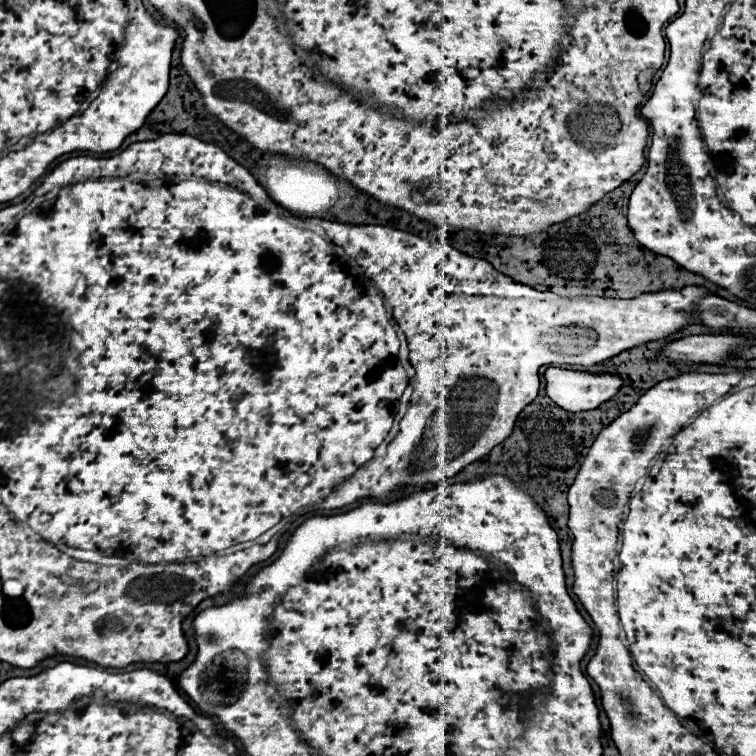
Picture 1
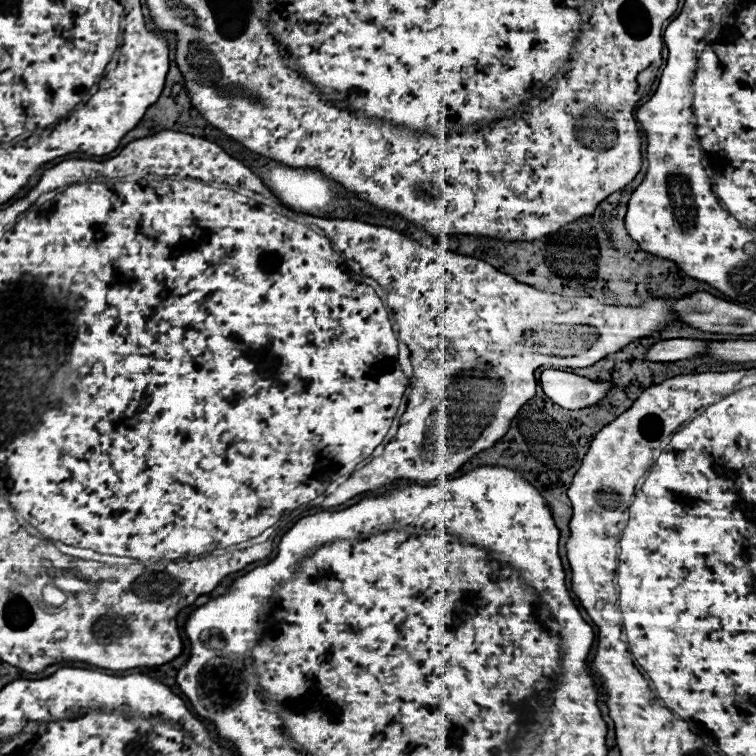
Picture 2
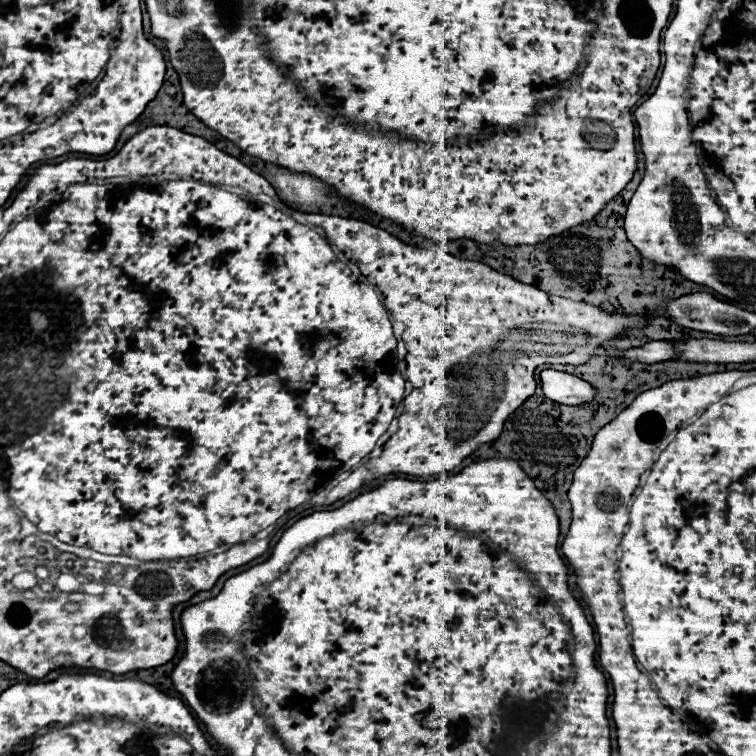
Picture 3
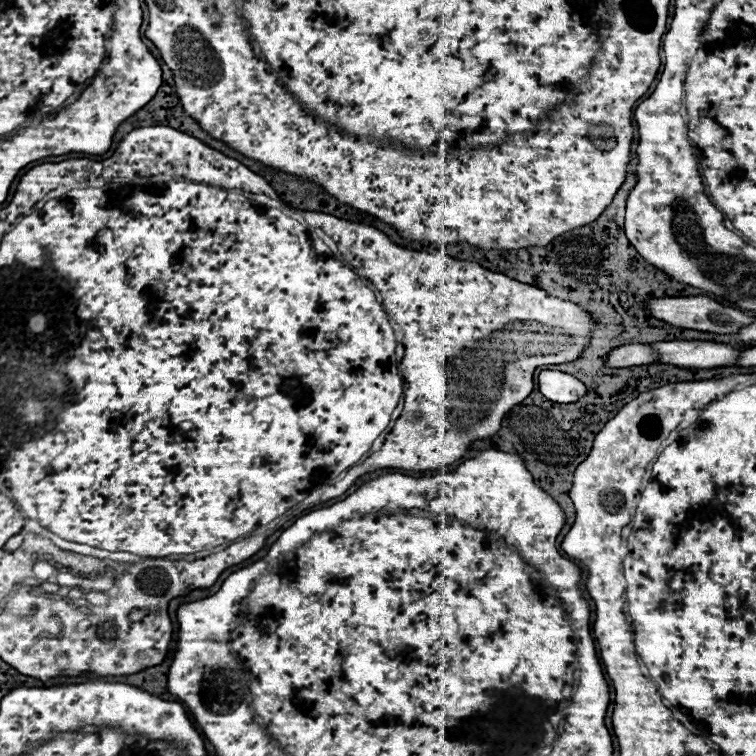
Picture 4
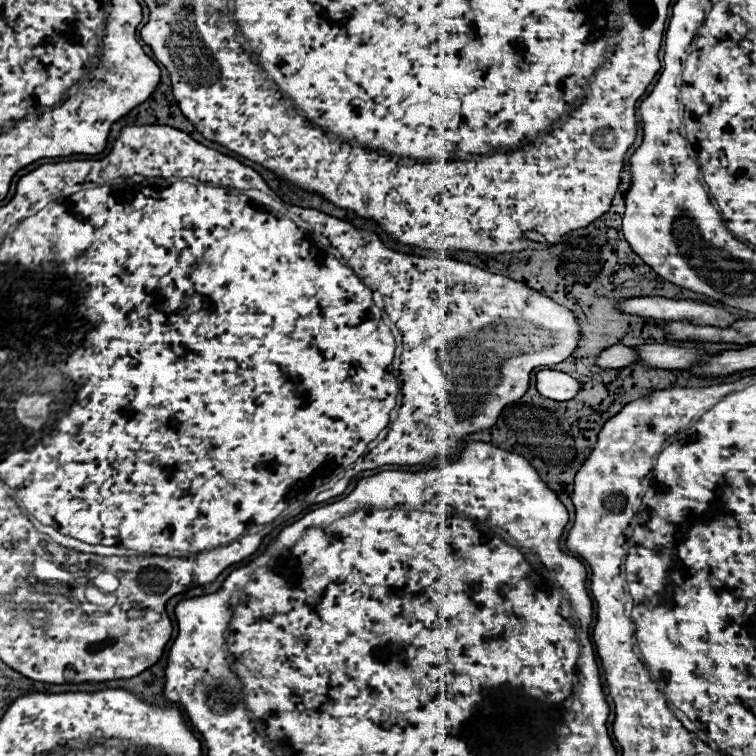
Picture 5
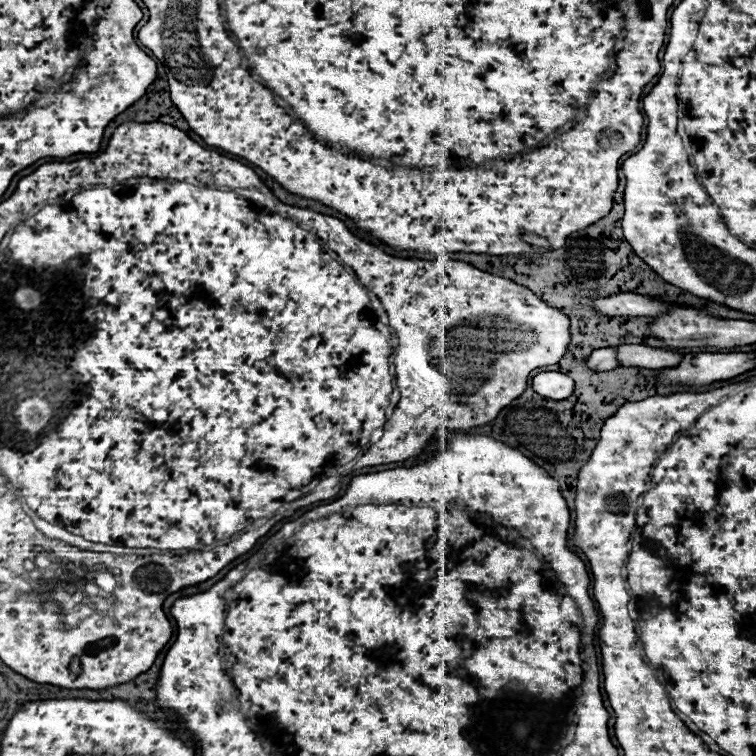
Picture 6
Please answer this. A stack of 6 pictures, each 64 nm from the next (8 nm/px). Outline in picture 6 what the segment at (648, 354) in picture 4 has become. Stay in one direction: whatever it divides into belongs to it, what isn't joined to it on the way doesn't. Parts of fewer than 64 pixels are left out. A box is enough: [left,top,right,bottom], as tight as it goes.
[586,348,618,370]

